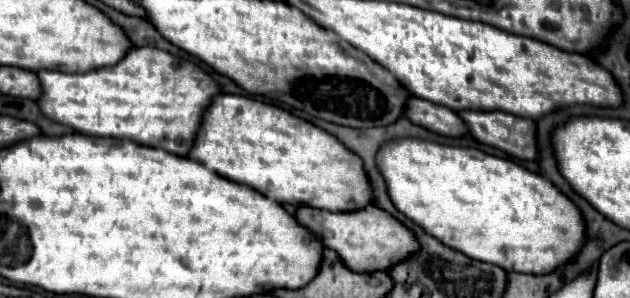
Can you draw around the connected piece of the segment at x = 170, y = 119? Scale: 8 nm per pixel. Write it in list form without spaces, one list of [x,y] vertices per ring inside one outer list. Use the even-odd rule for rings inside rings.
[[[152,46],[132,48],[114,66],[102,66],[86,74],[38,70],[36,76],[40,80],[36,104],[46,118],[88,136],[128,138],[138,144],[166,148],[178,156],[186,156],[202,108],[220,90],[212,76],[196,64]]]

